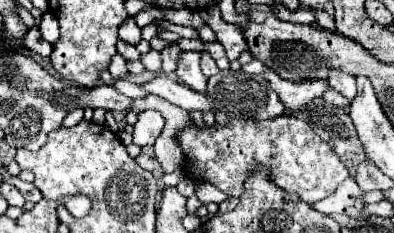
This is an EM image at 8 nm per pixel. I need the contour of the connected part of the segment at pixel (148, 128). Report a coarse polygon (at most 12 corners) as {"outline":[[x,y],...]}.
{"outline":[[159,111],[139,113],[133,143],[153,145],[165,127]]}

